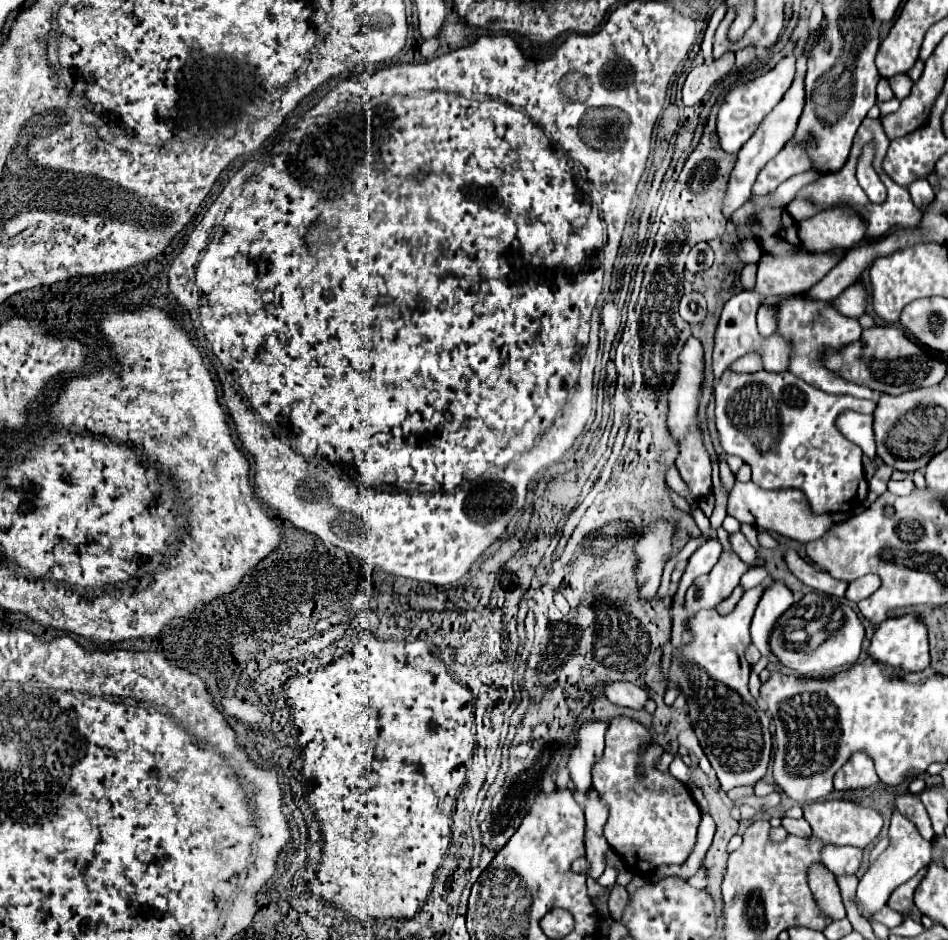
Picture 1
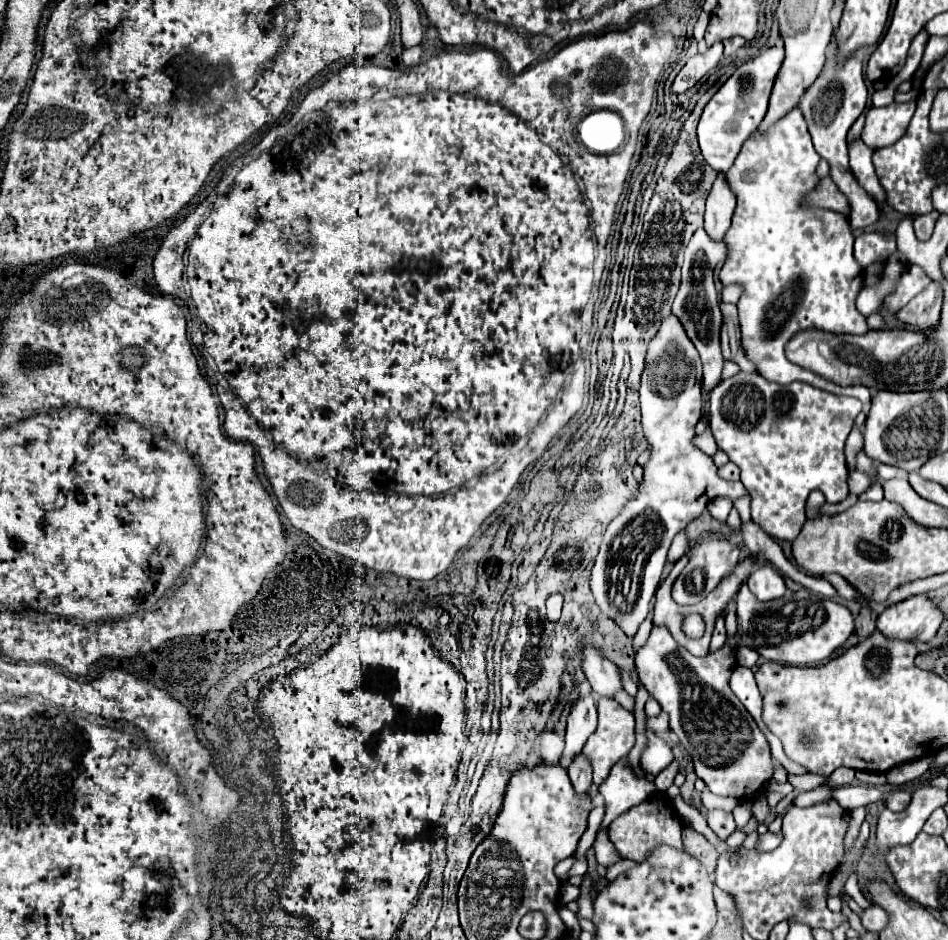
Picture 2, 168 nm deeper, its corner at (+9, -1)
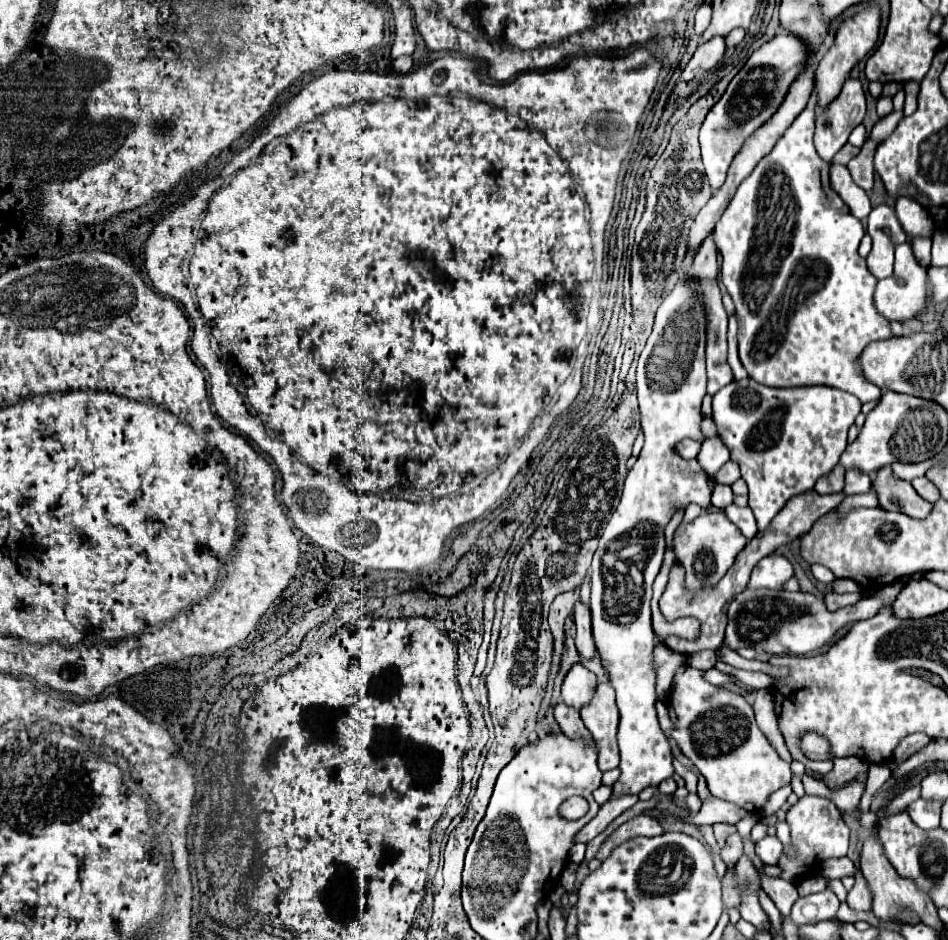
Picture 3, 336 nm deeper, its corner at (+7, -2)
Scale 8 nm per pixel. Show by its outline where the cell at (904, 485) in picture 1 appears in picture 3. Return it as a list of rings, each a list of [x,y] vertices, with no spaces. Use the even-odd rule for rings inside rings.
[[[883,467],[873,475],[871,481],[877,499],[879,499],[879,507],[885,511],[895,511],[899,509],[901,513],[915,517],[915,519],[923,519],[929,515],[931,505],[921,499],[917,495],[917,491],[913,491],[913,485],[909,481],[903,481],[899,477],[893,475],[891,467]]]

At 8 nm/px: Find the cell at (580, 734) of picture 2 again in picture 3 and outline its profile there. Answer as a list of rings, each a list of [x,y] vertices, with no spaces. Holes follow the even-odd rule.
[[[575,663],[563,679],[561,697],[567,705],[571,705],[579,711],[585,703],[589,703],[589,699],[595,691],[595,685],[597,685],[595,673],[585,669],[581,663]]]

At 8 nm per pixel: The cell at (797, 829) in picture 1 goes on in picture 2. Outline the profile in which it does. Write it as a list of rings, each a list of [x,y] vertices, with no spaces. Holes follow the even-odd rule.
[[[767,832],[767,834],[759,836],[757,850],[775,850],[775,848],[781,844],[781,838],[783,838],[783,834],[781,834],[781,832],[777,832],[777,834]]]

